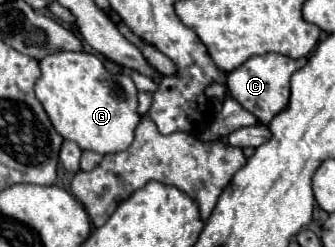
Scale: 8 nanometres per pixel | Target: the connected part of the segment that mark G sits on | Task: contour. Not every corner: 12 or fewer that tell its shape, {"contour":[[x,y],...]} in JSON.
{"contour":[[87,51],[39,61],[35,95],[83,151],[125,151],[141,121],[129,75]]}

